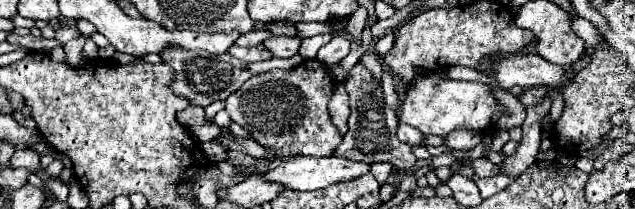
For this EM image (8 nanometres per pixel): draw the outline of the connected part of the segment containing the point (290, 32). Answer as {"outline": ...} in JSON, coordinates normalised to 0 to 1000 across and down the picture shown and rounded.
{"outline":[[[424,105],[420,144],[430,172],[468,172],[468,134],[461,105]]]}

